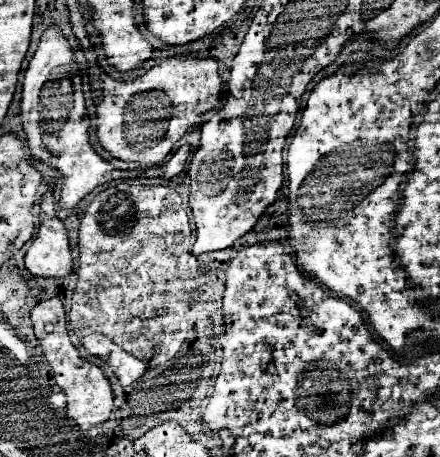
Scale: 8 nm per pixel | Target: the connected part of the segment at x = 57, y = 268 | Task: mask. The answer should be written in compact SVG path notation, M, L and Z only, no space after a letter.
M44 218L42 226L38 228L38 238L30 244L24 264L30 274L34 276L54 276L62 278L72 270L72 250L68 230L64 222L54 218Z

